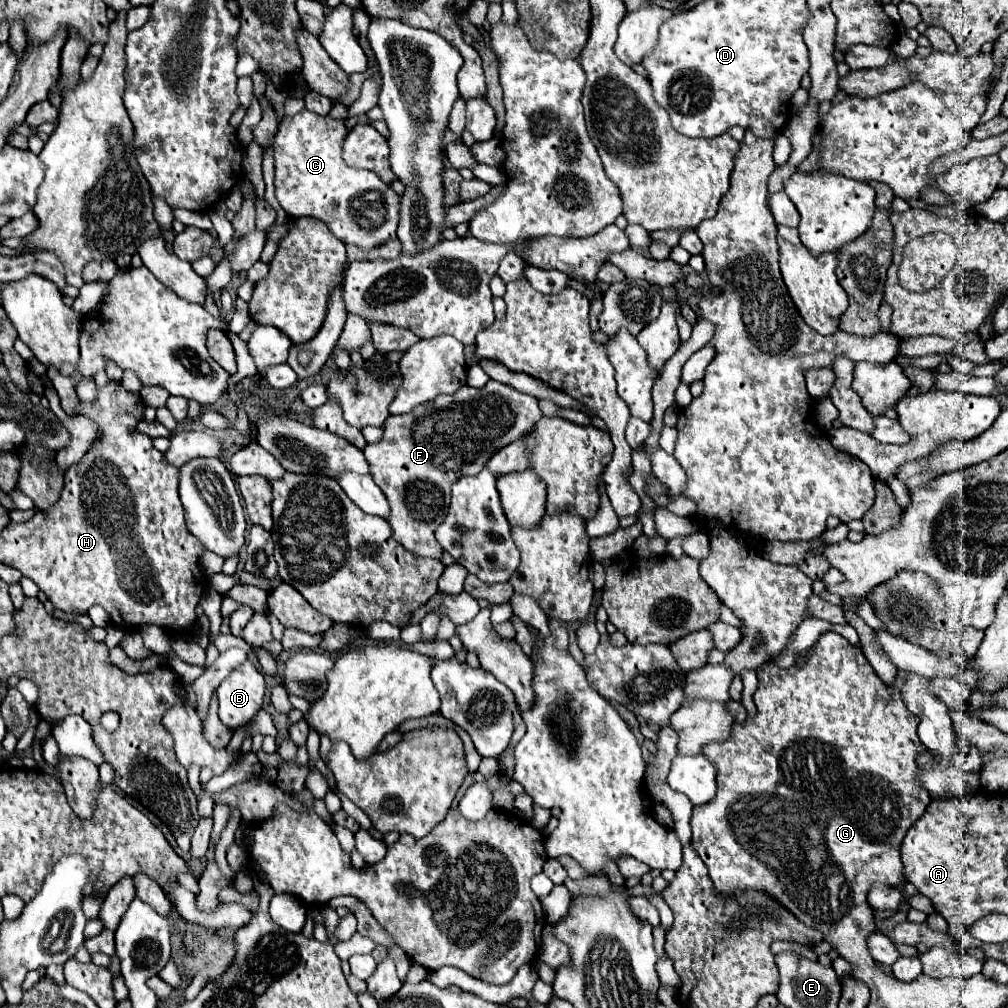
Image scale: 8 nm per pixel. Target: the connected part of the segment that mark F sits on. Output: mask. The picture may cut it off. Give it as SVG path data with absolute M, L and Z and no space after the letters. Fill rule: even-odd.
M489 380L483 388L461 386L455 394L439 396L433 402L421 404L417 410L409 414L389 416L385 422L383 438L377 444L367 444L363 454L371 466L371 476L375 484L383 490L391 506L391 514L387 522L391 524L393 538L417 556L441 558L443 550L441 550L441 544L435 540L435 528L443 522L447 514L449 500L451 500L451 484L459 480L463 474L465 476L479 474L481 468L489 462L489 458L497 450L515 442L525 432L531 432L541 418L543 418L543 412L537 406L537 398L517 392L515 388L495 380Z

